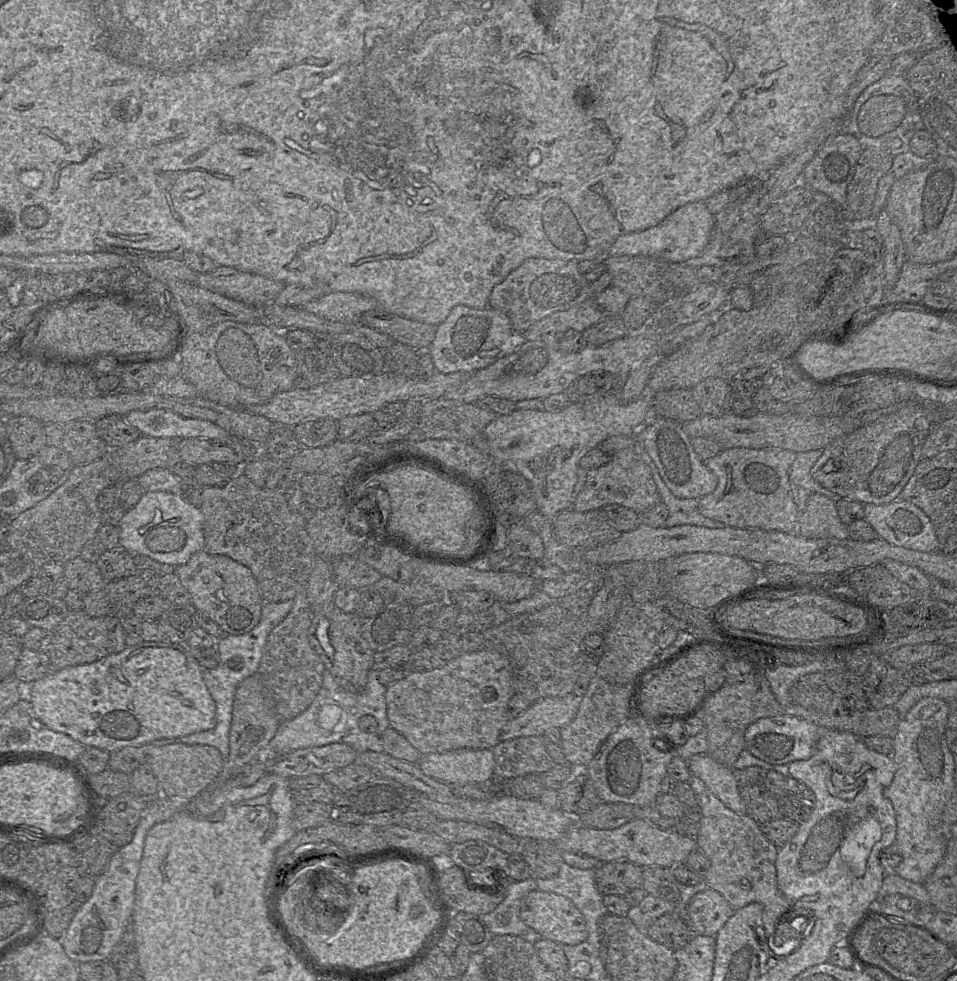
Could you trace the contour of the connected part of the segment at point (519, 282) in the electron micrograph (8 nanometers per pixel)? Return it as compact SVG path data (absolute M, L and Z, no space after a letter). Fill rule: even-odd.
M528 258L492 289L489 306L504 313L519 332L546 316L591 298L589 283L578 271L578 261Z

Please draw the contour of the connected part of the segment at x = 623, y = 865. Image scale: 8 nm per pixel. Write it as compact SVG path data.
M627 861L600 863L595 869L595 882L603 895L624 896L642 887L643 868Z

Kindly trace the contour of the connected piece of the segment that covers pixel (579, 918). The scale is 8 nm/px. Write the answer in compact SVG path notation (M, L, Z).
M539 889L529 892L521 901L520 918L540 937L552 940L560 945L577 945L588 937L586 923L582 913L566 897Z

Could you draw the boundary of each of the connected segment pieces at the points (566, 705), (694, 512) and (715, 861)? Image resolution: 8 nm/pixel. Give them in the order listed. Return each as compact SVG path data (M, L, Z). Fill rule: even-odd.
M572 692L531 703L521 715L508 720L501 731L500 741L543 736L550 728L568 725L574 719L581 700L582 697Z
M635 440L634 451L641 456L643 461L649 466L653 480L656 484L660 500L668 508L668 516L664 522L665 527L677 525L696 525L708 528L724 528L726 525L720 521L709 519L703 516L698 510L698 499L678 498L672 494L661 478L659 471L640 443Z
M691 774L688 781L701 809L701 820L695 837L696 849L709 861L709 869L704 876L707 889L720 893L735 909L750 903L759 903L763 907L763 928L769 946L775 955L783 958L795 950L800 943L800 919L806 923L804 910L791 911L790 903L777 885L775 862L778 849L760 831L757 824L748 815L739 815L728 809L705 784ZM795 913L794 918L789 916Z

